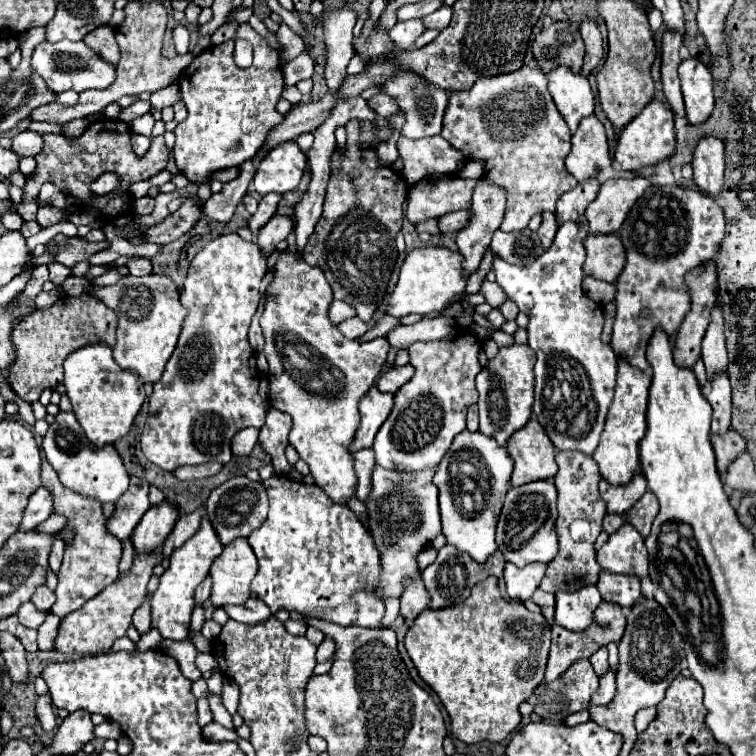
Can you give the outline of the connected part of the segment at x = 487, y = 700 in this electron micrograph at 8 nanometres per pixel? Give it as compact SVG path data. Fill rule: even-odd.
M488 576L472 588L466 602L446 608L422 610L410 626L404 646L412 658L420 678L438 694L444 708L450 714L452 734L466 744L480 740L502 742L518 724L518 706L532 694L542 682L546 658L550 650L550 624L542 614L534 614L524 604L510 604L500 596L496 576Z

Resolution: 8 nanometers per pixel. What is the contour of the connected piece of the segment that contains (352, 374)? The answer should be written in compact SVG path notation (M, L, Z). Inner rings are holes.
M284 254L276 262L276 276L266 290L266 296L268 302L260 318L260 326L266 340L264 354L270 364L268 372L270 406L288 412L292 416L290 444L296 448L300 458L310 466L314 482L328 494L328 498L336 504L346 506L348 500L356 496L358 486L358 478L354 472L354 454L350 452L350 444L360 426L358 404L366 396L366 392L374 386L376 376L380 376L390 344L386 338L374 338L370 342L344 338L340 330L326 316L328 306L332 302L332 288L326 282L322 270L308 266L294 254Z

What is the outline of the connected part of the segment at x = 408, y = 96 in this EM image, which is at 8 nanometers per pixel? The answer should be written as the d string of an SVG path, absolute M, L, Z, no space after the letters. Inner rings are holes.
M400 72L396 76L396 80L386 82L380 88L384 94L394 96L398 100L398 106L406 112L406 124L402 128L402 136L416 140L416 138L430 138L430 136L440 134L444 108L448 104L448 94L442 88L438 88L430 82L424 82L420 76L416 76L412 72Z

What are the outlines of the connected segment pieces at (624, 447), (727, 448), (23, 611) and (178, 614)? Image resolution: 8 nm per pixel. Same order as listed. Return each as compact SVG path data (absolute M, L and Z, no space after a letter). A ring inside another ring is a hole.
M618 360L618 382L616 382L616 394L612 400L612 406L608 410L606 426L600 438L600 444L594 452L594 460L600 466L602 478L610 486L626 486L634 480L638 462L638 442L644 436L646 426L646 406L648 406L648 388L650 388L652 376L648 372L642 372L638 368L632 368L628 362Z
M730 430L728 434L712 436L712 448L716 454L718 474L724 476L728 470L728 464L734 462L746 450L746 442L740 440L740 434L734 434L734 430Z
M26 602L24 606L20 606L20 610L18 610L16 616L18 616L20 624L24 624L28 628L38 628L44 622L44 618L48 616L48 612L38 610L32 602Z
M204 516L200 522L200 530L188 538L180 548L176 548L170 556L170 566L160 576L160 586L152 594L152 628L158 628L162 638L170 640L186 640L188 638L188 626L190 616L194 610L194 590L196 586L208 576L212 558L220 554L224 544L220 542L216 530Z

